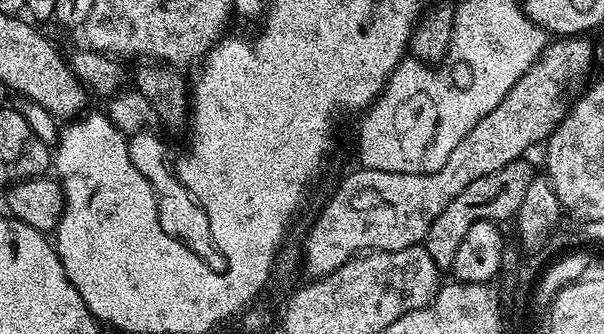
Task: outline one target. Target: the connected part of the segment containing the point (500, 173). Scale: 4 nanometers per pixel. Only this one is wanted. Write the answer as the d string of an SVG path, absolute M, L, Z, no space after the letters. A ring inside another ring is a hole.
M527 160L510 162L505 168L497 168L497 172L489 172L489 176L481 176L481 180L473 180L457 200L449 200L445 212L433 220L425 239L425 248L429 256L439 266L440 271L450 271L453 256L457 256L457 244L469 233L469 228L478 222L503 224L503 221L514 219L515 213L521 208L521 200L525 200L525 192L533 177L531 166Z

